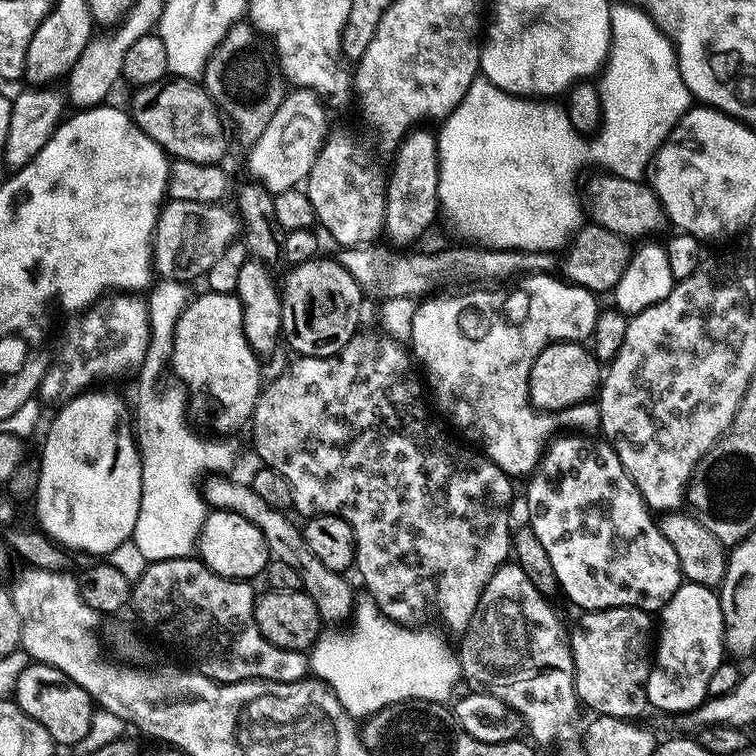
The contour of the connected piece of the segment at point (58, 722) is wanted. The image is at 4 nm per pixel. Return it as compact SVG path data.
M32 662L29 663L26 670L22 670L22 674L18 674L14 703L18 705L27 716L34 718L34 722L46 726L46 734L50 734L53 745L60 746L60 744L68 744L68 746L74 746L78 742L82 742L82 738L86 738L86 733L90 731L92 715L94 713L94 701L92 696L86 694L86 690L82 690L82 686L78 686L78 682L66 678L66 674L62 674L62 670L58 670L49 664Z

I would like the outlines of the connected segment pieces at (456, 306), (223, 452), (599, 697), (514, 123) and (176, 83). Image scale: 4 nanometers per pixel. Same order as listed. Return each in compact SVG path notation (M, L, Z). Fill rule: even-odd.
M552 274L523 277L528 300L484 300L480 290L473 291L476 292L473 296L460 296L457 300L452 294L421 299L409 336L411 355L425 373L428 371L432 375L427 377L426 384L434 400L436 395L435 403L447 423L457 433L465 432L479 451L513 478L527 477L536 471L556 428L557 417L553 413L541 412L528 403L528 379L538 354L551 344L587 341L602 311L601 305L596 305L597 293L556 278Z
M161 279L151 285L146 296L152 334L146 358L138 369L140 385L136 388L136 412L134 408L134 435L142 466L142 498L131 539L149 562L182 560L197 551L200 531L209 513L198 485L207 474L227 473L234 459L230 445L203 440L198 433L192 432L193 425L186 419L183 391L160 392L160 375L164 368L166 372L166 362L172 359L174 330L190 299L190 293L184 288L187 287L179 280Z
M597 608L583 613L584 616L576 624L576 629L570 635L570 647L572 649L572 665L576 671L576 698L581 705L593 708L593 713L601 716L618 716L621 718L640 718L644 711L649 711L648 695L646 694L646 682L654 663L654 620L641 608Z
M624 2L624 4L613 3L611 9L612 43L608 45L608 58L602 69L602 75L598 80L600 101L602 102L602 118L600 119L598 131L591 137L592 141L588 141L590 140L589 137L573 126L567 111L561 105L559 108L558 105L552 104L556 102L549 102L544 98L512 96L483 78L478 78L473 82L464 101L439 125L436 145L438 146L438 158L440 159L440 169L438 170L440 210L442 220L445 220L464 239L461 241L482 248L513 248L519 252L555 253L557 251L556 248L561 247L560 249L563 249L571 241L572 237L580 231L586 220L585 205L583 208L580 205L579 198L576 197L576 179L579 178L580 171L593 164L596 170L603 170L605 173L614 176L621 176L627 180L644 180L650 165L653 163L656 151L664 145L664 139L672 132L672 127L687 114L689 108L693 107L694 97L688 93L686 82L682 82L680 68L676 65L676 49L660 33L656 23L643 10L636 8L630 2Z
M169 75L153 84L137 87L135 92L136 97L132 100L132 108L130 107L132 119L169 157L199 164L220 164L223 161L223 156L228 152L228 132L224 129L226 120L222 109L212 101L212 95L204 88L203 83L187 76Z

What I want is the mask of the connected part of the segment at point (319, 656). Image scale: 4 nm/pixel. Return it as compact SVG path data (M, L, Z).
M371 598L363 599L355 601L350 616L352 632L321 631L320 637L310 649L311 675L324 681L338 702L342 702L342 706L354 718L367 718L388 704L397 704L403 700L451 701L456 683L459 685L462 680L460 662L453 645L451 648L438 633L428 628L404 628L408 626L384 616L379 605Z

